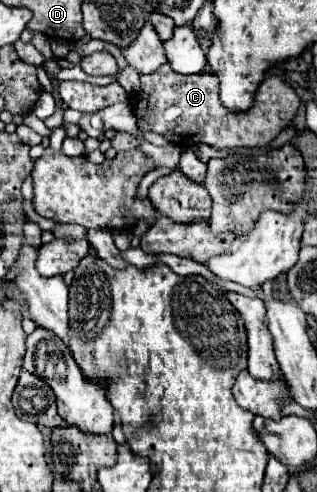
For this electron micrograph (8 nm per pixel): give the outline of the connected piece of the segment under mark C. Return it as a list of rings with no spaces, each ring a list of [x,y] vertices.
[[[164,64],[150,76],[140,76],[142,90],[134,102],[134,112],[140,130],[162,134],[168,142],[180,148],[192,148],[194,144],[208,144],[216,150],[224,148],[264,148],[268,146],[296,116],[300,98],[278,76],[268,76],[258,92],[254,106],[248,112],[234,114],[222,108],[218,100],[218,78],[214,74],[182,76]]]

